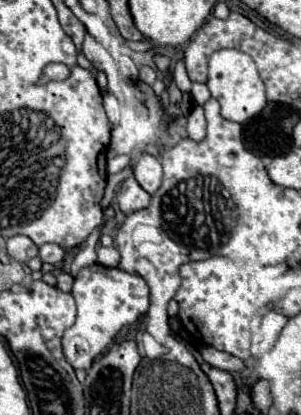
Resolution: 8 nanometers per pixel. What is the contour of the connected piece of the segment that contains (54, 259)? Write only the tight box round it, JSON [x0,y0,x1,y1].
[39,243,63,265]

